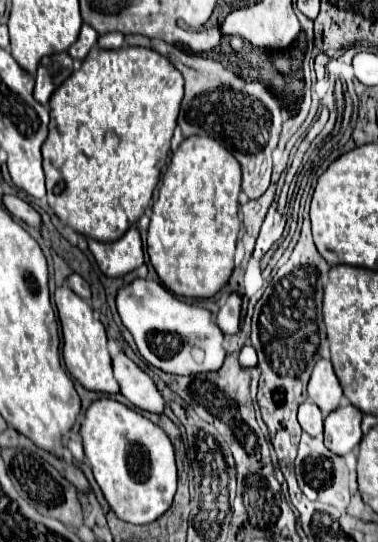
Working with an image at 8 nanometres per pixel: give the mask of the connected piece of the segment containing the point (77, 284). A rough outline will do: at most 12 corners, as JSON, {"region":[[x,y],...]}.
{"region":[[72,274],[68,286],[84,300],[90,300],[88,282]]}

